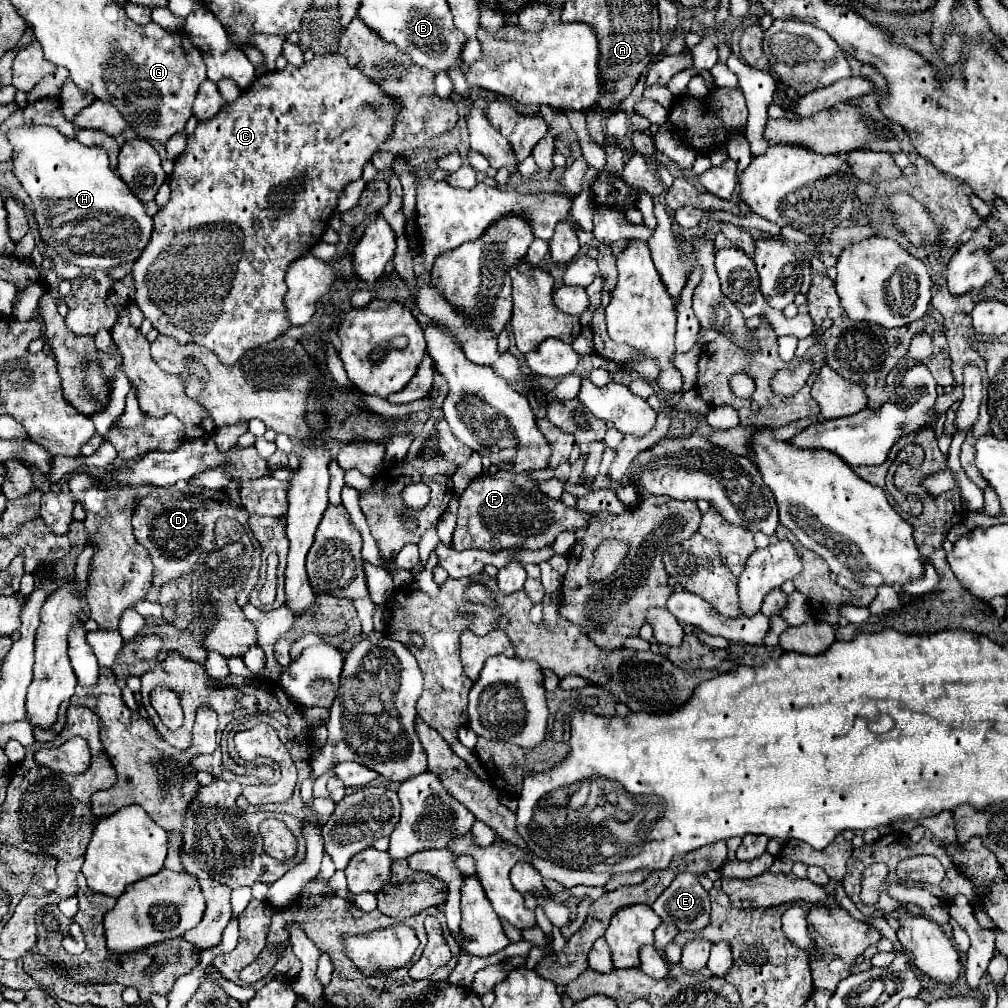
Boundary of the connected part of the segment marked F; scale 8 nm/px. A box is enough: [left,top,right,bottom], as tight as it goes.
[451,471,593,553]

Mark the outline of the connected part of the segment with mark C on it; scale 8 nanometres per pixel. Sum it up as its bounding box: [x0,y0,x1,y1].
[133,55,399,365]

